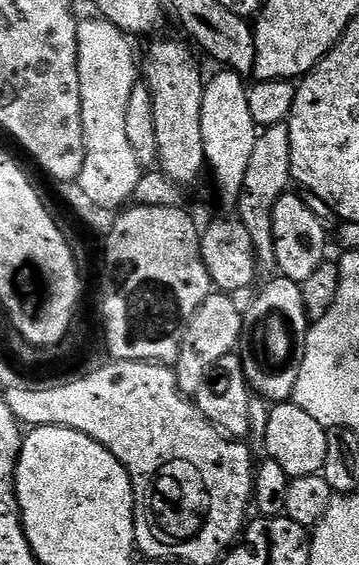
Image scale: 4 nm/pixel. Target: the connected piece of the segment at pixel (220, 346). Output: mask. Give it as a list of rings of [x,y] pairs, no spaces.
[[[212,292],[201,304],[201,308],[197,308],[193,320],[188,324],[179,359],[173,363],[177,384],[183,394],[193,396],[202,386],[208,385],[210,378],[207,377],[211,369],[214,371],[221,359],[236,353],[235,345],[243,334],[243,314],[235,301],[230,294]]]

